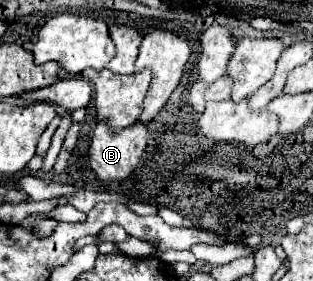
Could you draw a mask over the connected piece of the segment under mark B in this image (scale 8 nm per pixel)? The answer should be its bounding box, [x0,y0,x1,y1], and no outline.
[89,123,147,181]

